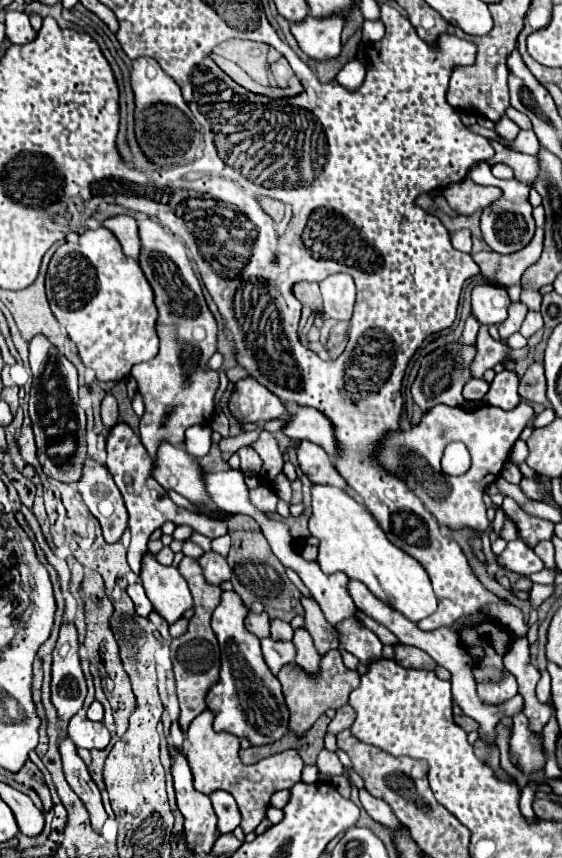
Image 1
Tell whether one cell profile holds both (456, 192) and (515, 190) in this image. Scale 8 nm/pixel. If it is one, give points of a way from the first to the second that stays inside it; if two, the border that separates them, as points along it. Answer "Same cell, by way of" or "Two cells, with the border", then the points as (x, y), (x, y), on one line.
Two cells, with the border (468, 176), (477, 185), (495, 186), (502, 191), (499, 199), (493, 201), (491, 205), (487, 205), (482, 211)

